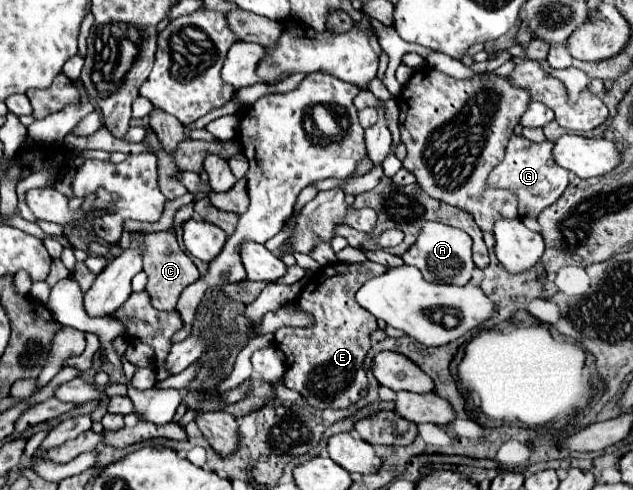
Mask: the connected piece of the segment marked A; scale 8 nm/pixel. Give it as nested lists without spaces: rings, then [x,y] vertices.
[[[425,221],[419,233],[419,239],[411,249],[407,249],[401,257],[405,265],[415,265],[423,273],[423,277],[431,283],[451,283],[451,285],[467,285],[471,281],[471,273],[475,269],[475,263],[471,259],[471,247],[473,241],[467,237],[463,229],[437,223],[437,221]]]

